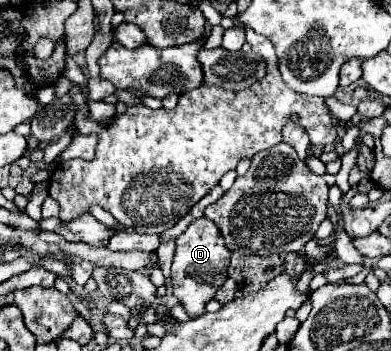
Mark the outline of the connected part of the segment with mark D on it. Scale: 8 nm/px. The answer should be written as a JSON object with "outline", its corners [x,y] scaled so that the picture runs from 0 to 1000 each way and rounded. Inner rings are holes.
{"outline":[[[514,621],[514,632],[494,632],[453,684],[453,712],[437,758],[437,832],[468,866],[483,906],[504,906],[524,895],[524,866],[545,855],[550,832],[586,792],[581,764],[591,741],[591,718],[581,712],[555,644],[535,632],[535,621]]]}

